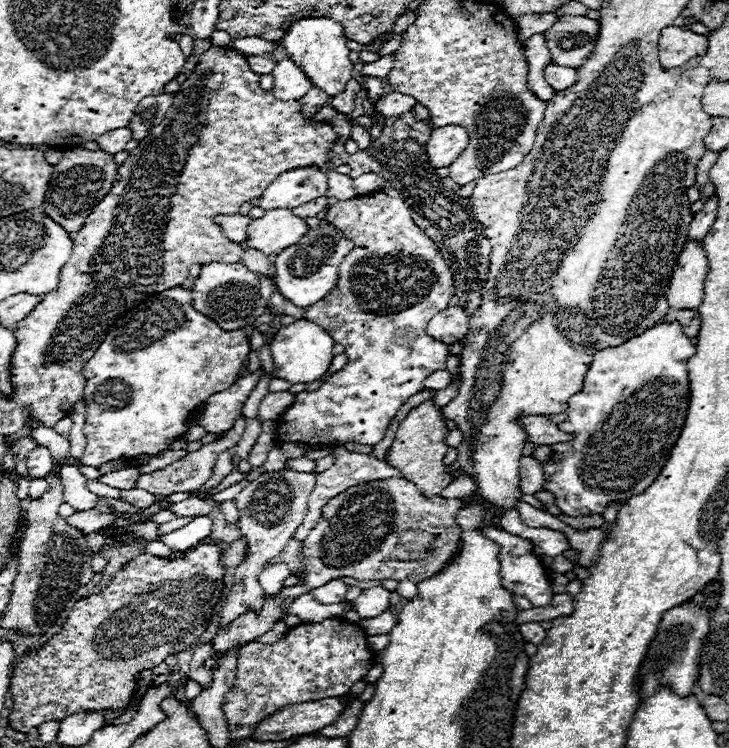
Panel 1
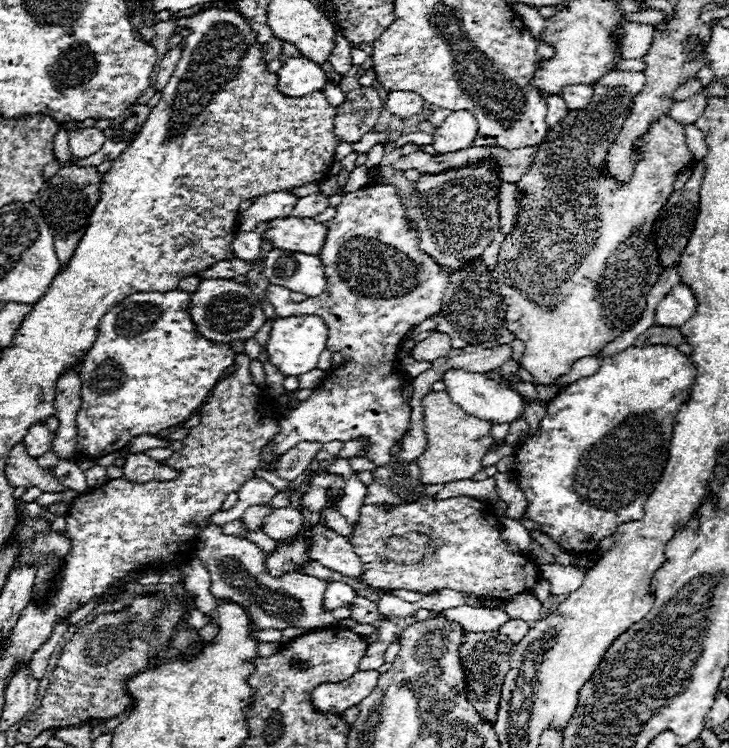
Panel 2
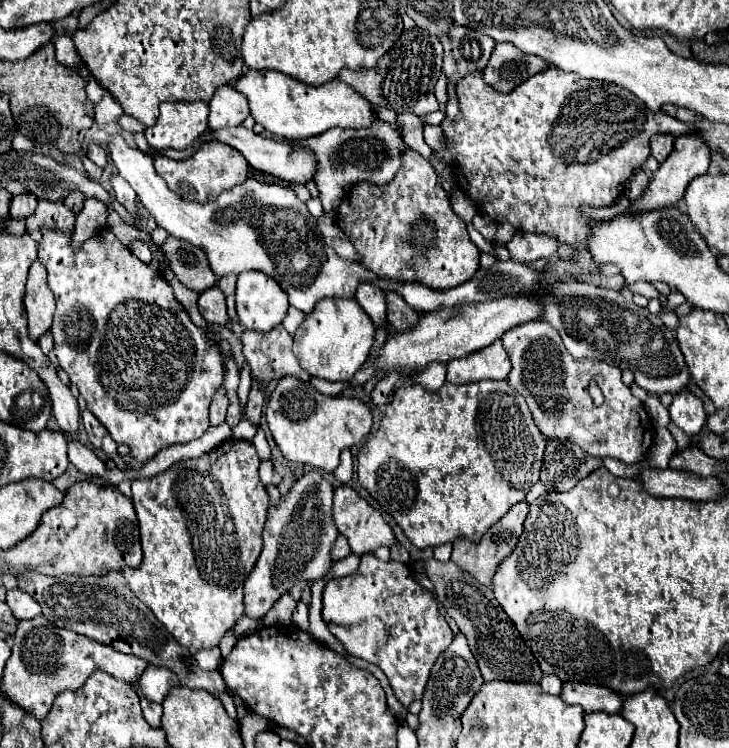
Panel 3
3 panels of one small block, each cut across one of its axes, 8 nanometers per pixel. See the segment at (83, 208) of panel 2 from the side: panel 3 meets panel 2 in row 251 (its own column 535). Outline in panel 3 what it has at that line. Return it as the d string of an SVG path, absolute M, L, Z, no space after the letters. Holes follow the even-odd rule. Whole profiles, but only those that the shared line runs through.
M496 44L488 66L484 68L484 80L498 92L512 92L518 84L548 68L548 62L540 56L524 54L514 44Z

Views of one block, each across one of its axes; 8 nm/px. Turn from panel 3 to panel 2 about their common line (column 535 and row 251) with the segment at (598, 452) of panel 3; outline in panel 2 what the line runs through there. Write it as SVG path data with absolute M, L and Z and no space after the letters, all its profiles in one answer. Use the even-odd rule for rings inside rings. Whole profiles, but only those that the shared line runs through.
M374 186L374 188L360 188L356 192L344 194L342 202L336 206L338 214L328 220L328 236L324 248L320 250L320 260L324 264L324 274L328 278L326 290L320 296L306 298L302 302L292 302L288 298L288 290L282 286L268 284L266 302L270 302L276 310L278 318L286 316L300 316L300 314L314 314L320 316L328 326L328 340L326 346L334 352L344 354L344 358L352 364L344 364L334 368L326 374L320 388L312 392L312 396L300 402L298 408L290 410L280 420L280 432L272 440L268 448L262 452L262 460L270 460L274 454L284 454L286 450L294 448L296 444L308 442L332 442L342 440L348 442L358 436L368 438L370 458L376 466L384 466L392 460L390 444L396 444L400 432L404 432L410 424L410 406L402 400L402 388L406 378L398 374L398 344L402 338L408 336L414 326L426 320L430 314L440 312L442 296L448 286L448 276L440 272L438 264L424 252L418 250L418 236L404 226L406 214L398 198L398 190L394 186Z

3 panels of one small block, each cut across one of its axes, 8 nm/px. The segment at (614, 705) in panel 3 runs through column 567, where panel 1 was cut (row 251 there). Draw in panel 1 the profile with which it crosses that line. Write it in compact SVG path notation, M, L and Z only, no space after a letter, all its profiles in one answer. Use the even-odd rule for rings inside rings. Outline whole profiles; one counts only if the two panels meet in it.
M686 242L684 252L676 264L676 272L672 274L672 284L668 286L668 306L670 308L698 308L704 300L704 278L708 272L708 260L698 242Z

